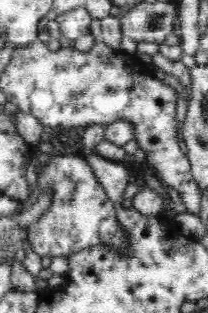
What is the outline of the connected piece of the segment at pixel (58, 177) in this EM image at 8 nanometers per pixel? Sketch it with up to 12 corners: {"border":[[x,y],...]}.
{"border":[[53,156],[33,176],[52,207],[22,229],[42,256],[129,240],[91,165]]}

